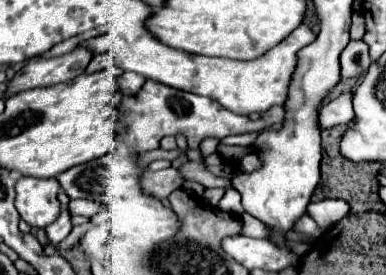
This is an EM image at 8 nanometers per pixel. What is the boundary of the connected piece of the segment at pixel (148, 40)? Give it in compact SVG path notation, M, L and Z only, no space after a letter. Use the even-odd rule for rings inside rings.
M142 18L142 34L140 38L140 48L132 50L118 50L114 54L114 64L122 70L136 72L148 80L156 80L160 84L166 84L170 88L186 90L192 94L208 96L216 100L220 106L228 108L230 112L236 114L252 114L252 112L266 112L274 104L284 104L286 100L286 84L288 78L296 66L296 52L310 42L314 42L314 34L308 26L300 24L294 28L276 48L270 48L264 56L242 62L242 60L230 60L230 58L208 58L208 56L196 56L188 54L184 50L176 50L170 46L160 44L146 28L144 28L144 18Z

